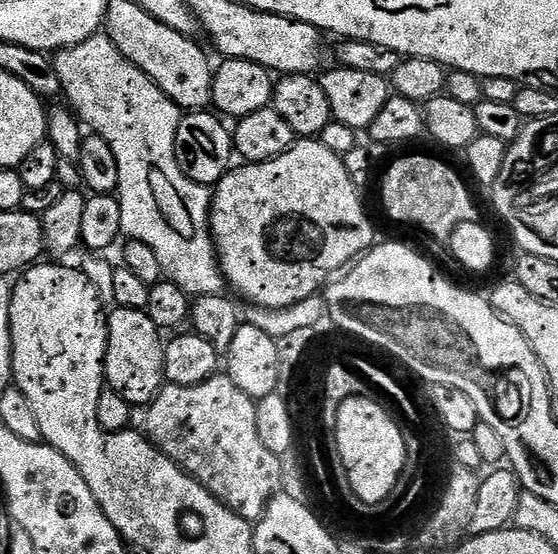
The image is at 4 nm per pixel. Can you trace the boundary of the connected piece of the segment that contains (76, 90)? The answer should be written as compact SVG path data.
M98 31L94 37L83 39L83 43L72 45L66 49L56 50L52 54L51 60L55 67L55 75L59 75L59 83L61 84L61 92L64 100L67 102L68 108L76 114L78 118L86 126L93 127L92 132L96 136L101 137L111 147L111 151L115 151L115 159L119 167L119 183L117 184L117 192L115 194L117 202L121 204L121 232L128 240L138 241L139 243L147 243L147 247L151 247L155 251L155 256L159 258L159 267L162 274L168 280L174 281L179 287L183 287L183 291L188 293L190 298L202 297L203 295L215 295L222 292L226 288L227 282L225 276L221 274L221 265L217 261L217 249L213 246L213 232L209 230L209 211L211 208L211 189L208 185L196 185L191 179L187 179L183 175L183 171L179 167L179 163L175 160L175 135L177 128L183 116L182 110L177 108L177 104L171 99L167 99L167 95L163 95L163 91L159 91L152 79L143 71L139 71L139 67L135 67L117 50L115 43L111 43L111 39L103 31Z

